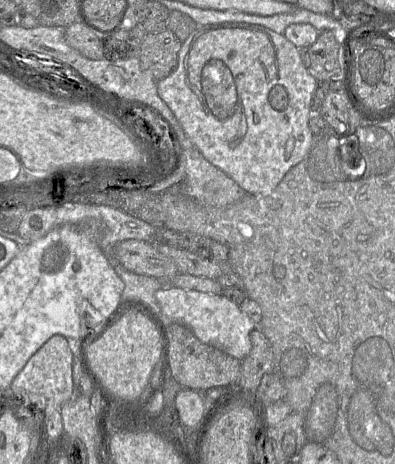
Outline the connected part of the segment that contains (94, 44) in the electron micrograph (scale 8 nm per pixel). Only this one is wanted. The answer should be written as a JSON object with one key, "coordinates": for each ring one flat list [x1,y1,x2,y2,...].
{"coordinates":[[81,21,66,27,65,40,70,47,92,60,102,60,106,51,98,32]]}

